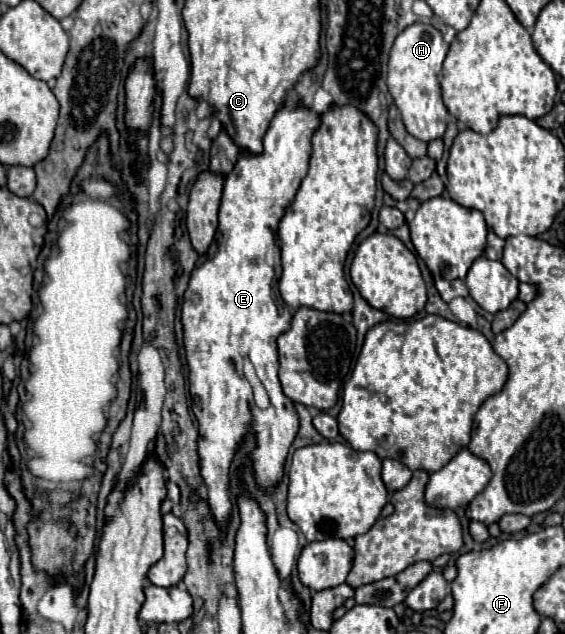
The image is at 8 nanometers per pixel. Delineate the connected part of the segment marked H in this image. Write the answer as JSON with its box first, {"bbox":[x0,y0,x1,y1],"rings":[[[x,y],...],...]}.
{"bbox":[387,24,449,142],"rings":[[[413,24],[405,28],[393,42],[388,60],[387,88],[401,112],[403,124],[411,136],[421,142],[439,140],[447,128],[447,108],[441,100],[439,78],[449,46],[437,28],[429,24]]]}

